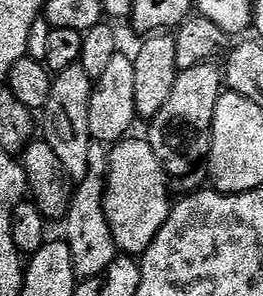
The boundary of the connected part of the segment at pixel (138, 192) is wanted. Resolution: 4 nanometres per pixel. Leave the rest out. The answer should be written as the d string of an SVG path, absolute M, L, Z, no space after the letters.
M127 137L113 144L110 151L110 176L106 179L106 195L104 194L104 218L110 226L110 237L116 241L119 252L130 257L141 257L152 245L156 233L168 221L172 198L170 199L171 184L166 178L166 170L160 165L160 157L152 153L152 145L145 138L134 139Z

